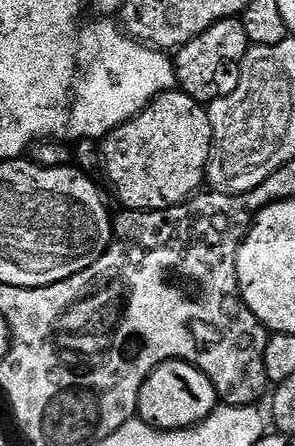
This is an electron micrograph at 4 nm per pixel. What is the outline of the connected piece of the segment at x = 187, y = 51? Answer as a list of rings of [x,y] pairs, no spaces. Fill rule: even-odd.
[[[242,18],[217,21],[217,25],[205,29],[205,33],[178,48],[176,55],[179,56],[174,56],[173,59],[178,90],[184,91],[186,95],[204,105],[210,105],[221,97],[229,97],[229,93],[237,89],[239,66],[248,50],[249,44]]]

